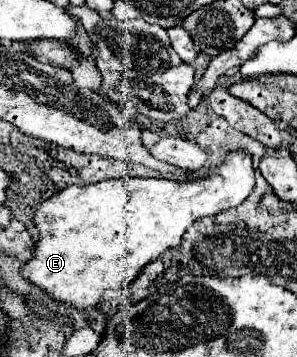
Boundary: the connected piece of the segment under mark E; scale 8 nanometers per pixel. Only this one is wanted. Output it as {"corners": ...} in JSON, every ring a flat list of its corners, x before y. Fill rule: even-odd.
{"corners":[[243,148,227,152,223,164,209,168,197,180,167,180,167,178,111,178,87,186,69,186,45,200,35,212,35,226,39,230,37,252,25,262,23,276,37,284,51,298,75,308,97,306,105,290,121,290,131,284,139,272,165,250,177,248,185,230,199,218,215,216,223,210,239,206,255,186,251,154]]}

